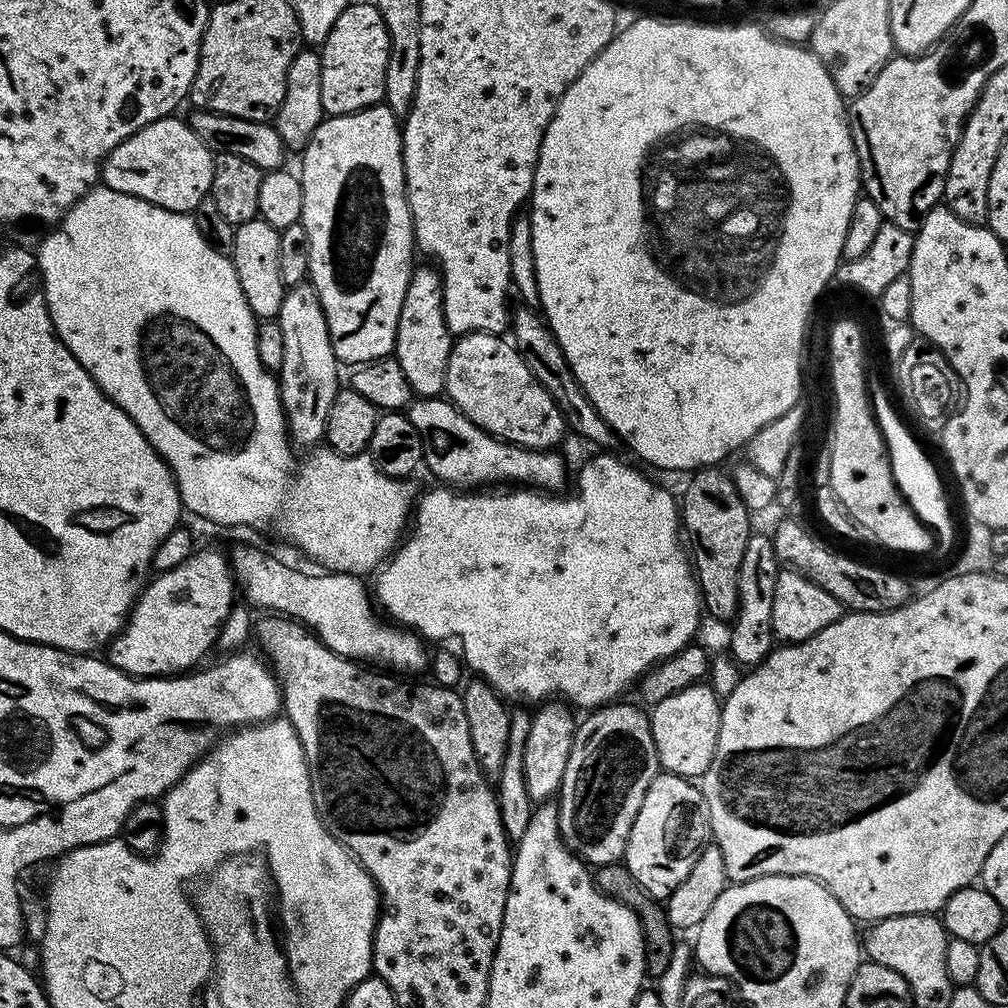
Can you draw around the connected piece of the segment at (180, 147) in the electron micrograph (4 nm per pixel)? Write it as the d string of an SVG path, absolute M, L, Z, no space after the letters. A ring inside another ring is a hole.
M165 118L156 120L140 128L130 138L126 138L102 161L102 184L105 188L113 188L115 192L130 194L150 202L154 206L162 206L171 212L195 213L196 208L211 193L214 178L214 154L194 134L194 130L183 119Z

